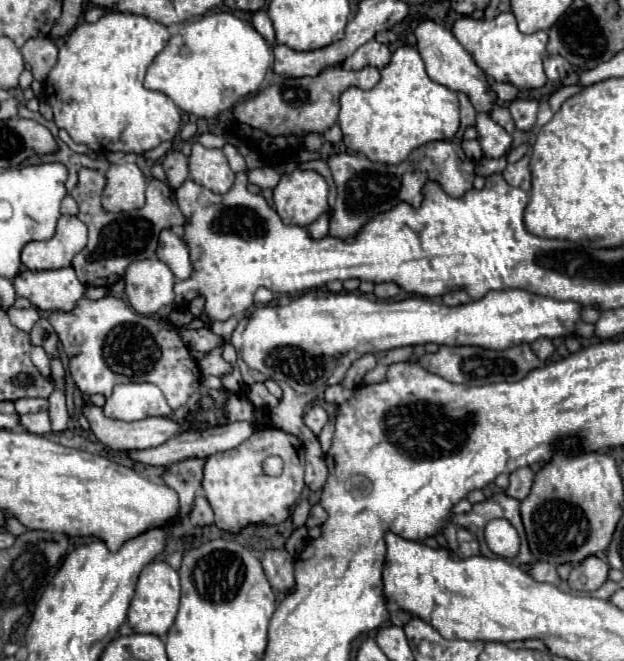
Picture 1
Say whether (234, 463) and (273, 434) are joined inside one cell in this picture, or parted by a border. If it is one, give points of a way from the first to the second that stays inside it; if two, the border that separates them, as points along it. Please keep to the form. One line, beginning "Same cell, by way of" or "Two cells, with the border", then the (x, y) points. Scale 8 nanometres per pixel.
Same cell, by way of (253, 447)

